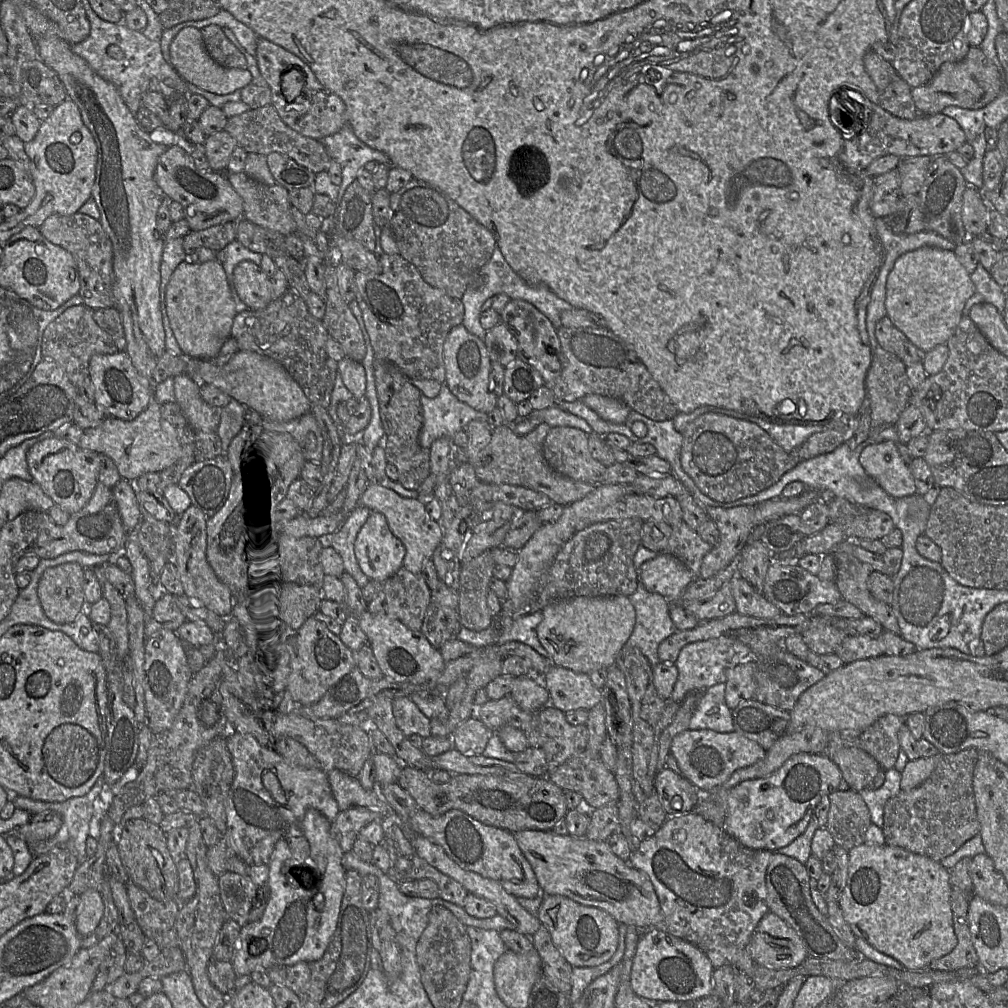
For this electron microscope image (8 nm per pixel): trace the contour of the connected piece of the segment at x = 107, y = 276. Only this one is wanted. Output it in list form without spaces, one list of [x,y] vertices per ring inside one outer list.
[[[80,212],[68,216],[53,214],[38,227],[38,230],[49,242],[72,254],[77,264],[80,282],[78,295],[83,304],[92,310],[112,308],[113,250],[101,223]]]

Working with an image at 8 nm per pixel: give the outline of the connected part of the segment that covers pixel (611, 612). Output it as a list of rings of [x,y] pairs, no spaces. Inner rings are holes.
[[[628,596],[572,597],[548,604],[537,628],[541,645],[550,654],[552,664],[573,672],[590,674],[600,668],[616,665],[616,657],[632,635],[636,612]]]

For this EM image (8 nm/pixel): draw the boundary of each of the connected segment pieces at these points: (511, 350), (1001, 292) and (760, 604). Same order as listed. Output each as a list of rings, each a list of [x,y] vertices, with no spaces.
[[[498,324],[489,330],[484,339],[491,362],[497,362],[504,367],[514,362],[518,353],[517,339],[503,325]]]
[[[978,264],[970,278],[974,284],[975,292],[966,302],[963,316],[969,315],[972,307],[980,303],[994,305],[1000,313],[1005,309],[1005,289],[1000,286],[981,264]]]
[[[737,575],[729,585],[736,602],[737,613],[762,619],[771,619],[783,614],[762,592],[742,577]]]

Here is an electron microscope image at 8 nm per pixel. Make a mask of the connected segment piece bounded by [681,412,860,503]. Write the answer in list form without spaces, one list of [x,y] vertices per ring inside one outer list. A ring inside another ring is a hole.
[[[708,412],[690,422],[683,431],[682,467],[705,495],[718,502],[733,502],[770,488],[801,461],[832,452],[846,442],[859,419],[859,414],[837,416],[798,448],[787,452],[757,424]]]

